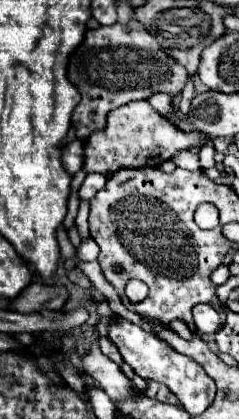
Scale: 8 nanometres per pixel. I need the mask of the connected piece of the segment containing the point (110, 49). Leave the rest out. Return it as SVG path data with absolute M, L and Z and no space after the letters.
M131 19L127 25L115 23L87 29L81 45L67 59L67 79L79 89L81 105L73 109L73 127L79 139L87 139L93 131L105 129L107 115L131 101L149 99L153 93L179 95L189 81L189 73L173 57L169 57L143 23Z

